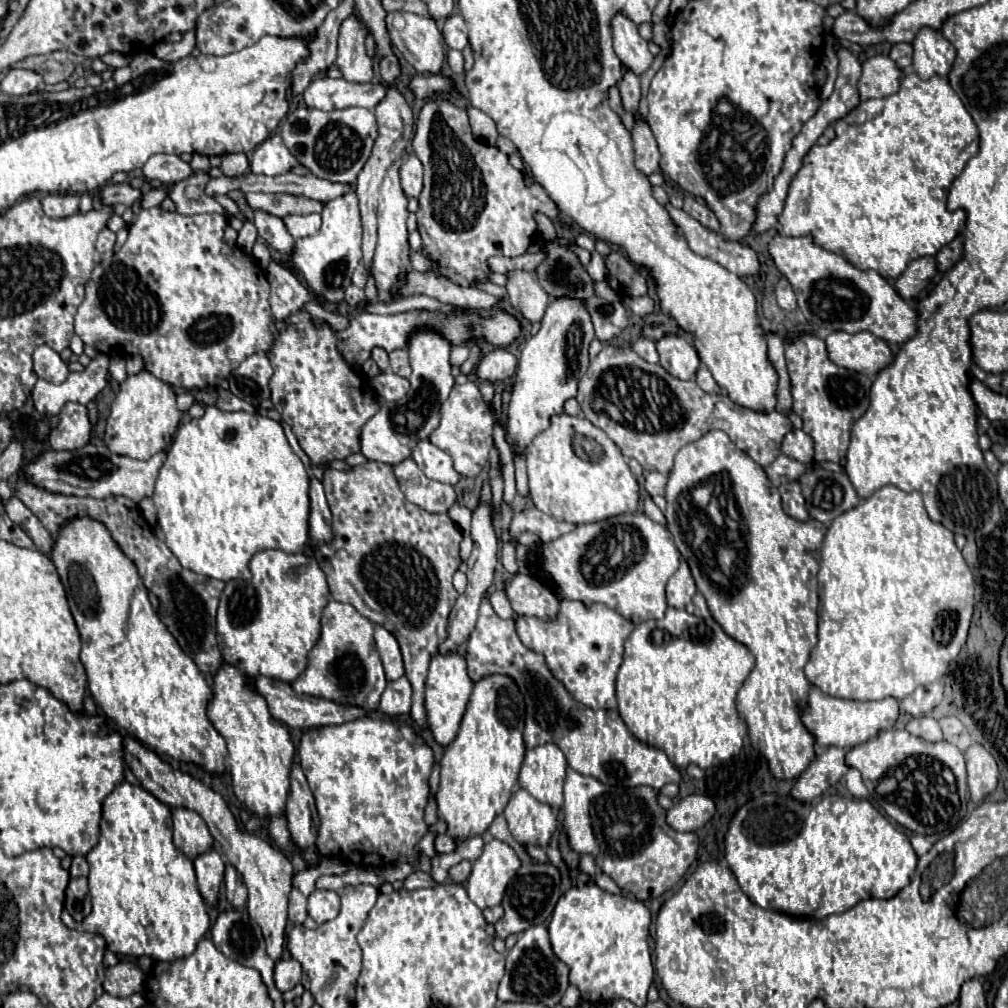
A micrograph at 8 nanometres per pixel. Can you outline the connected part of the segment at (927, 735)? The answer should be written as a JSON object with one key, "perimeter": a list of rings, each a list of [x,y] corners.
{"perimeter":[[[930,716],[910,718],[908,724],[906,724],[906,730],[908,730],[910,734],[914,734],[914,736],[920,736],[922,740],[928,740],[928,742],[938,742],[938,740],[944,738],[938,720],[930,718]]]}

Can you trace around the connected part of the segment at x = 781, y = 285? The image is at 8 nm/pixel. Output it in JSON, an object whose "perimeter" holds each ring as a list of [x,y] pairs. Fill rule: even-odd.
{"perimeter":[[[780,278],[778,284],[776,284],[776,300],[778,300],[778,306],[786,312],[794,312],[796,310],[796,296],[794,296],[794,290],[790,286],[790,282],[786,278]]]}

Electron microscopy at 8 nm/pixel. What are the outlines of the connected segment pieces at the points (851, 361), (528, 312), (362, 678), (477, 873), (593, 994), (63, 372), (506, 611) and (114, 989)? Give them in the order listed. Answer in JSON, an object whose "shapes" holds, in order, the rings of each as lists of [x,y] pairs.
{"shapes":[[[[832,332],[826,338],[828,358],[846,368],[866,376],[878,374],[884,366],[892,362],[892,352],[882,338],[876,338],[870,332]]],[[[508,272],[508,300],[530,322],[540,322],[548,308],[548,294],[532,272]]],[[[330,600],[322,614],[320,640],[308,654],[308,666],[290,686],[300,694],[322,696],[342,704],[356,704],[366,710],[378,710],[386,684],[388,680],[374,644],[374,624],[354,606]]],[[[488,840],[484,844],[482,856],[474,862],[472,874],[466,882],[466,892],[470,900],[480,908],[492,908],[502,902],[510,880],[520,868],[518,854],[500,840]]],[[[574,884],[562,894],[548,924],[550,942],[554,954],[570,968],[570,984],[580,990],[584,1000],[592,1004],[604,1004],[626,998],[636,1006],[646,1006],[646,994],[655,974],[648,946],[651,920],[650,910],[644,906],[644,902],[626,898],[624,894],[608,894],[596,884]]],[[[38,346],[34,350],[34,370],[38,378],[54,384],[62,384],[68,378],[68,366],[50,346]]],[[[496,590],[492,594],[492,606],[500,618],[504,618],[504,620],[514,618],[514,610],[510,608],[510,602],[508,602],[508,596],[504,594],[504,590]]],[[[118,962],[106,970],[104,990],[112,996],[132,996],[144,990],[144,972],[134,962]]]]}

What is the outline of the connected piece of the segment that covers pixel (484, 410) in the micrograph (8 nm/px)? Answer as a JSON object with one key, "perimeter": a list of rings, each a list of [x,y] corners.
{"perimeter":[[[474,382],[456,384],[448,396],[448,400],[442,402],[440,408],[440,426],[430,434],[430,442],[452,456],[454,468],[462,476],[478,476],[480,470],[486,466],[490,458],[492,448],[492,414],[488,404],[482,400],[480,390]]]}

